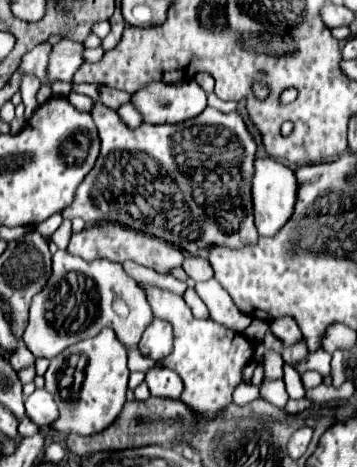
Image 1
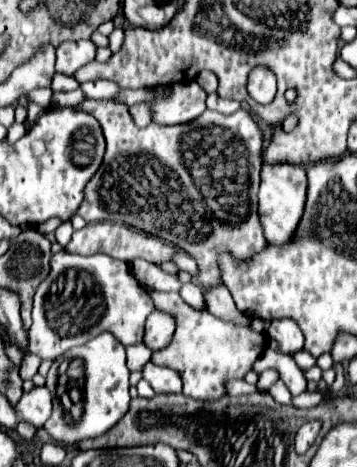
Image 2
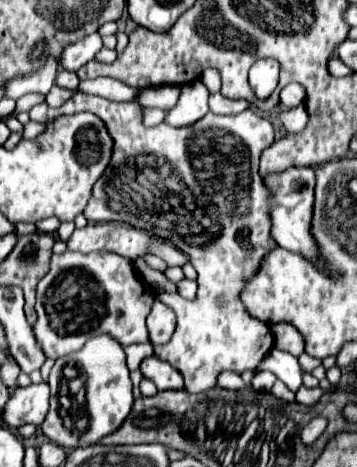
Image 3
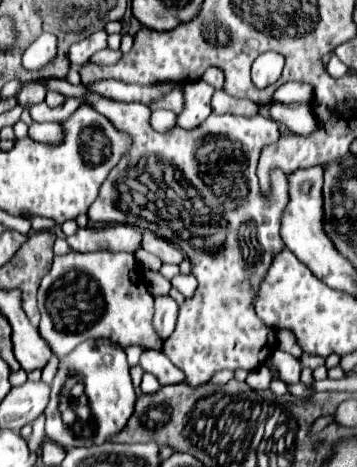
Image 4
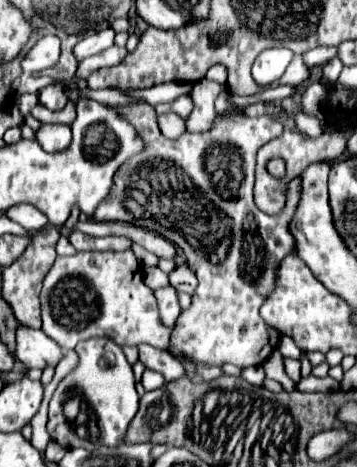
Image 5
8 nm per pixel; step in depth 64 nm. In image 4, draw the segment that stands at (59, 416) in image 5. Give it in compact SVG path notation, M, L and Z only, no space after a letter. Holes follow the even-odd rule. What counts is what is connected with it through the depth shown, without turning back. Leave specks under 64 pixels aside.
M104 338L86 340L72 354L62 358L50 386L52 386L52 394L50 394L48 408L44 410L46 436L52 442L60 444L62 448L104 444L110 436L118 434L126 426L126 422L128 422L128 418L134 410L134 402L136 402L136 394L134 394L134 386L132 386L132 380L130 380L130 368L128 368L128 362L126 362L126 354L118 344L112 344L110 340L104 340ZM70 382L82 384L86 400L88 400L86 402L88 412L82 418L76 416L76 422L72 426L62 420L62 412L60 412L62 388Z

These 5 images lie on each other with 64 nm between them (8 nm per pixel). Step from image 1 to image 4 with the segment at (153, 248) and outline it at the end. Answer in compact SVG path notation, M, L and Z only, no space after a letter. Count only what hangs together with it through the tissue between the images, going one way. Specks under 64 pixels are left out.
M110 224L102 228L80 228L74 236L66 238L70 248L76 252L136 252L142 248L142 234L134 226Z

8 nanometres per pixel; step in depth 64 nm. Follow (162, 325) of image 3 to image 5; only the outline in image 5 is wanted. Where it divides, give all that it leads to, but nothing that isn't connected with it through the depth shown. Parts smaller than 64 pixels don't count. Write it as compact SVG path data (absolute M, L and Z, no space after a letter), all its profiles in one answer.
M172 286L156 290L156 300L158 300L158 310L160 310L160 322L168 324L168 328L174 326L178 314L180 314L180 304L176 298L176 290Z

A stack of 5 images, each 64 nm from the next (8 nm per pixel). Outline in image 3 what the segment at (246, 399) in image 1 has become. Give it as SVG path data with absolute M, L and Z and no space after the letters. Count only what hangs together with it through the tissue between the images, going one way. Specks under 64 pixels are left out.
M222 372L218 378L218 386L224 390L242 390L242 388L252 388L250 384L246 384L236 372Z

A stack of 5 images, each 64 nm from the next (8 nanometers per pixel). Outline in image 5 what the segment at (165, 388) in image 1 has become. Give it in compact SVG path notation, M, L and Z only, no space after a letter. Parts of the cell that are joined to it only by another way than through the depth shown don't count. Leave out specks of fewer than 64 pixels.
M140 344L140 362L154 372L160 372L164 376L164 382L172 382L184 376L184 368L182 364L168 352L168 350L160 350L148 344Z

